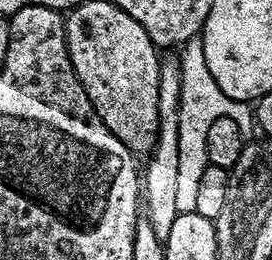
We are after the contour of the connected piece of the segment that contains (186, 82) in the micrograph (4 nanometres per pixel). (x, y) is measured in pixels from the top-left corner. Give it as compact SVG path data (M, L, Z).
M200 38L180 48L181 92L179 93L179 113L177 129L179 131L179 174L175 192L175 209L195 211L195 200L199 189L199 180L203 177L203 169L210 167L207 157L207 129L211 129L211 121L229 115L242 125L254 122L255 115L249 103L234 103L215 85L215 77L211 77L211 69L207 69L207 57L203 57L203 45Z

